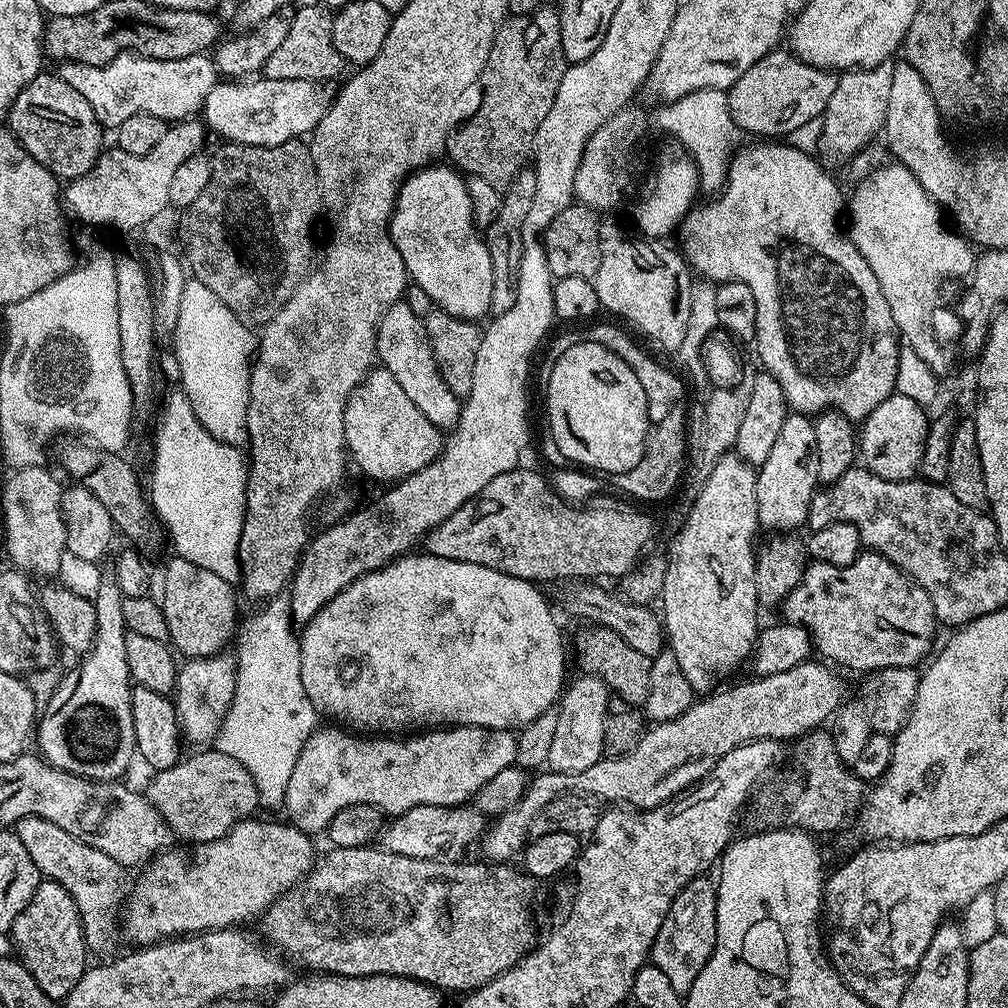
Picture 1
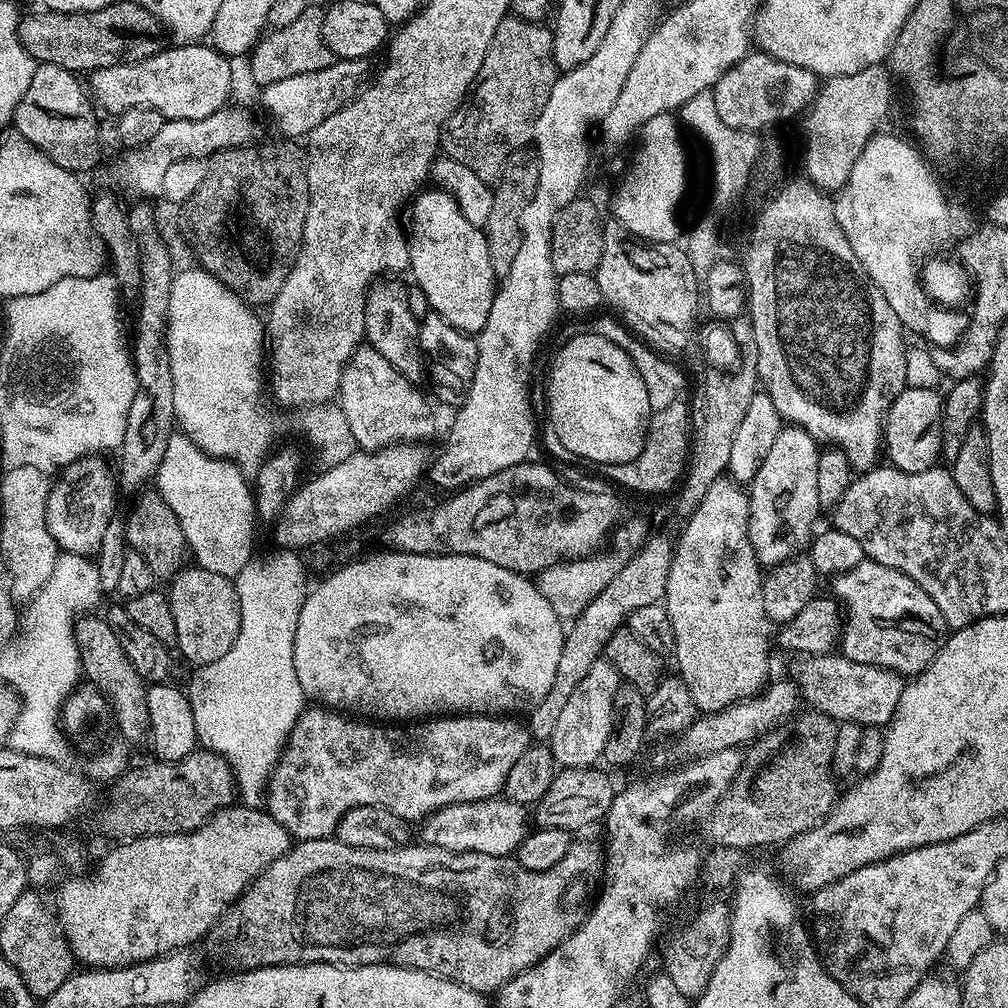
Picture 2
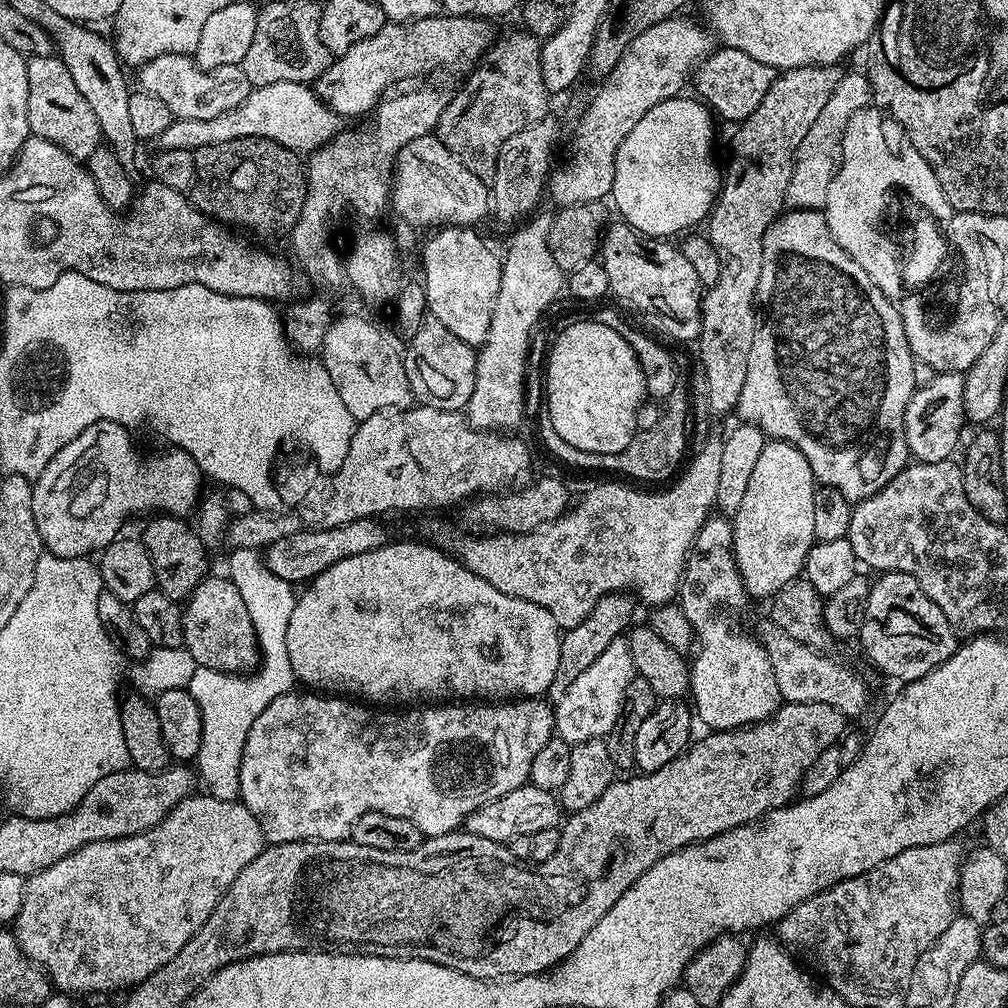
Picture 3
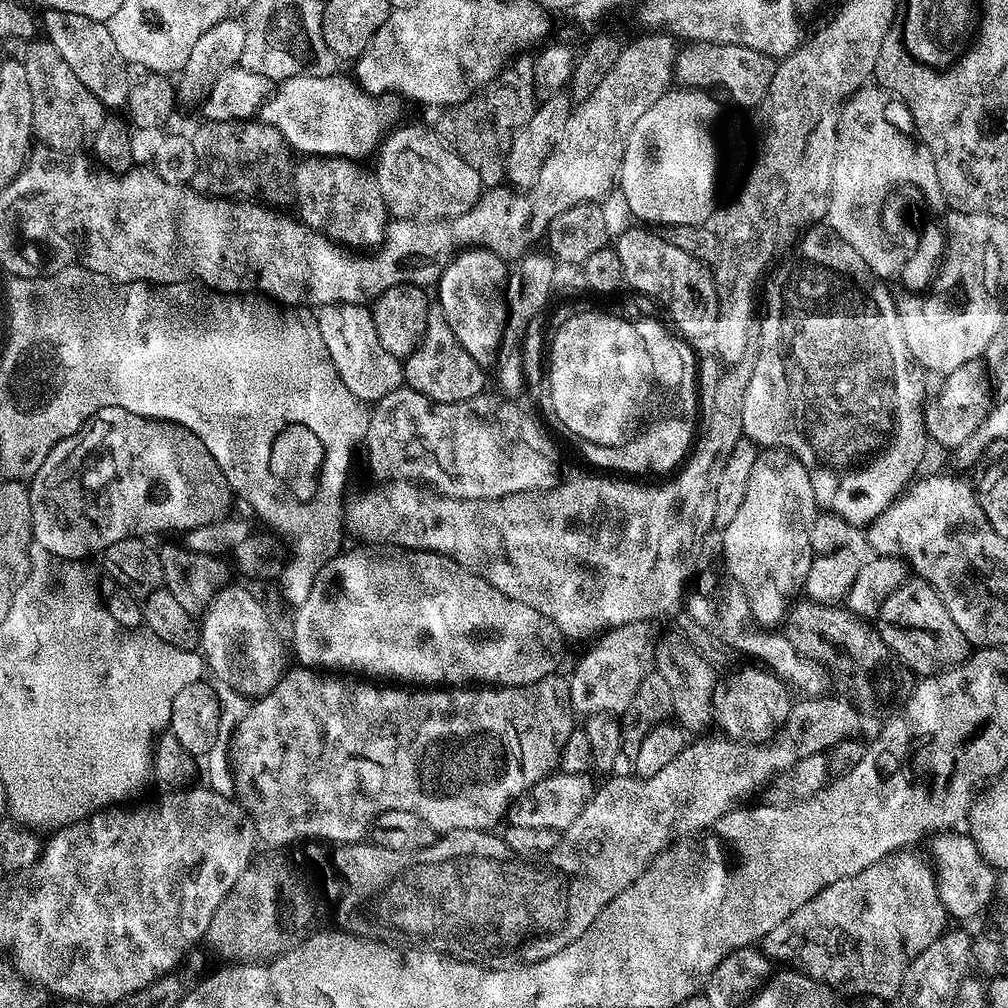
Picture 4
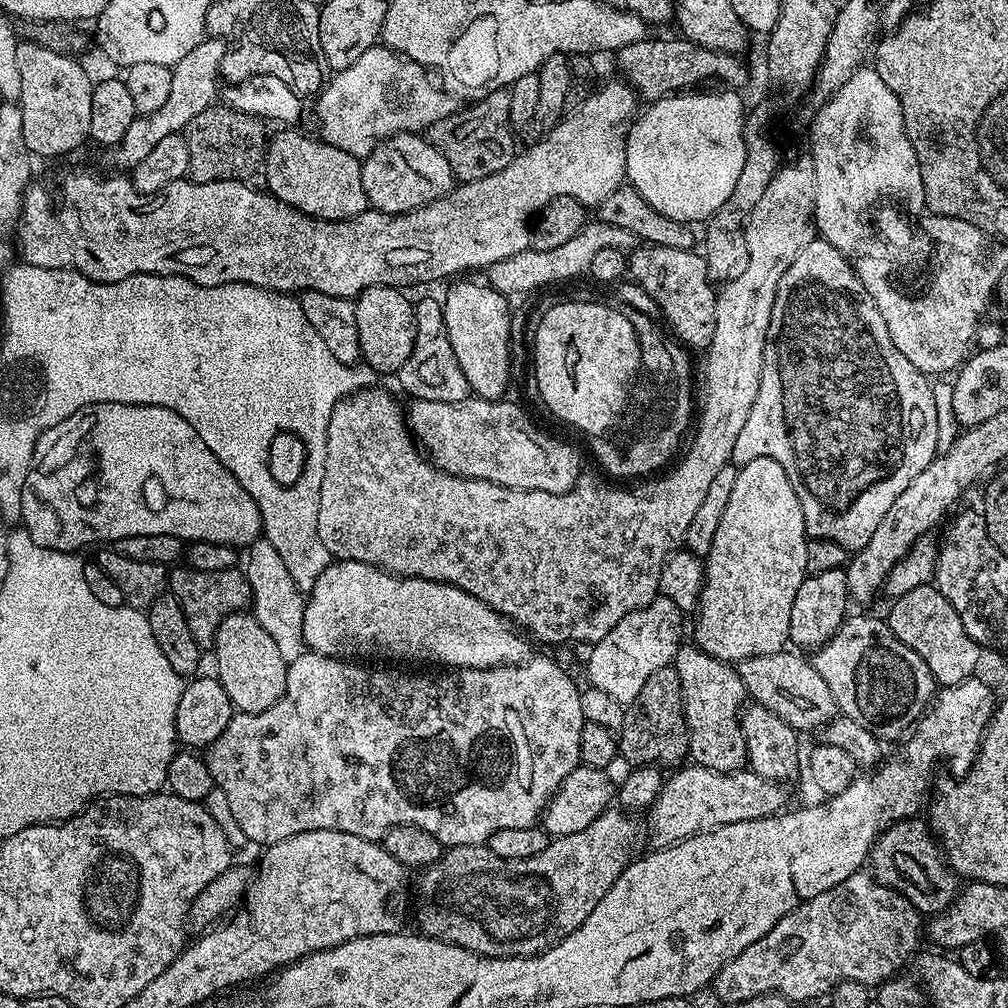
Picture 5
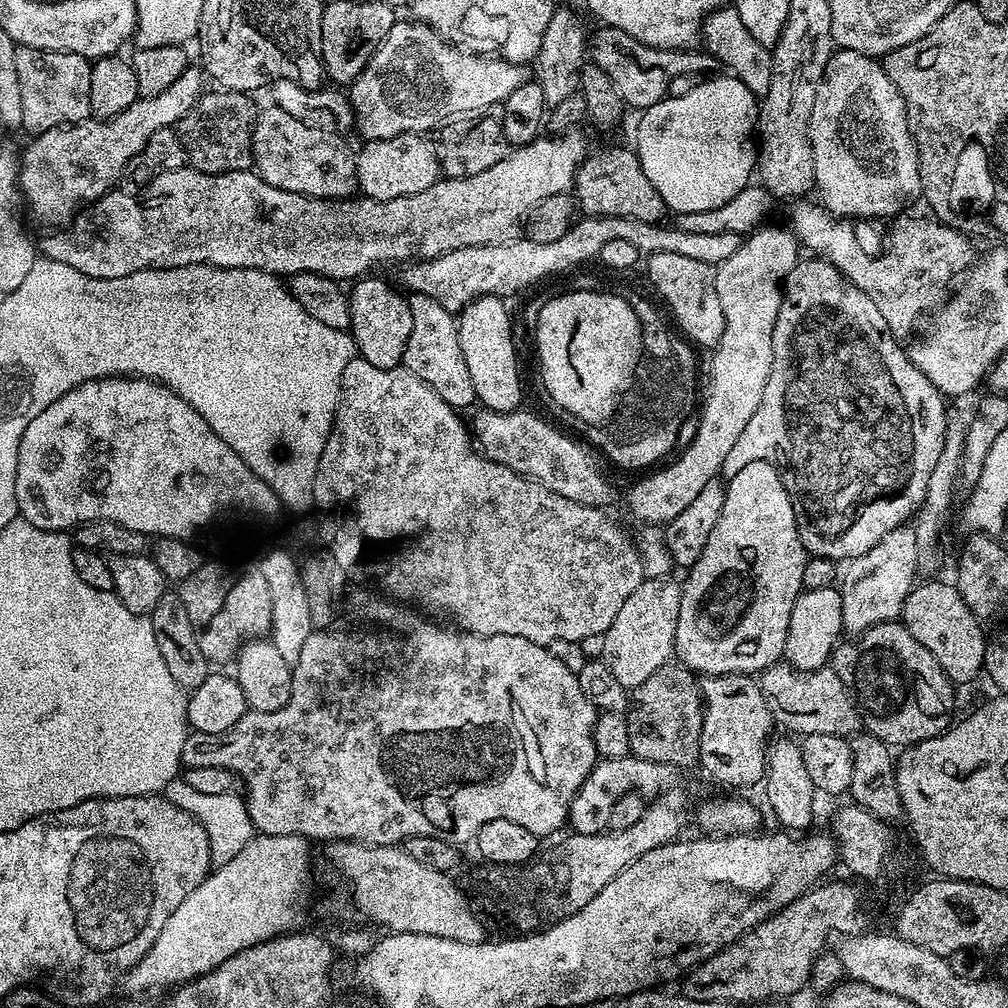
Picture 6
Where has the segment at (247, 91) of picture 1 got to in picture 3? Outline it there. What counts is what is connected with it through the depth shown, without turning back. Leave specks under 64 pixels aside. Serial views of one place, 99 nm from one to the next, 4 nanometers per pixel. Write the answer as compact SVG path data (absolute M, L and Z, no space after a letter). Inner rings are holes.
M427 16L421 20L411 22L386 22L378 34L350 46L350 50L339 53L338 58L333 59L332 64L314 82L314 91L323 104L327 104L337 116L364 116L375 109L386 93L395 84L403 80L416 80L419 76L428 76L431 72L464 72L471 73L484 58L484 53L492 47L494 35L487 19L479 16Z

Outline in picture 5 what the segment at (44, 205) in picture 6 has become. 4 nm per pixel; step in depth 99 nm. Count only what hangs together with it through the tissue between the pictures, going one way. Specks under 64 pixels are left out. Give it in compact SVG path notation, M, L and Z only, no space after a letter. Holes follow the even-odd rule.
M206 38L198 46L194 46L194 50L190 50L190 54L186 54L186 58L182 58L172 68L172 81L170 82L170 95L166 97L166 102L160 109L154 110L154 114L146 114L145 116L137 115L134 122L130 122L130 130L126 130L126 136L122 138L120 144L115 145L111 149L113 169L131 170L138 166L138 162L142 162L142 158L146 158L146 154L150 154L150 150L154 150L154 146L158 146L158 142L162 142L162 138L170 138L177 134L183 133L185 126L190 122L190 118L198 118L198 114L202 114L202 110L213 107L215 98L218 96L218 88L216 92L216 83L221 83L220 63L224 57L224 43L215 38Z

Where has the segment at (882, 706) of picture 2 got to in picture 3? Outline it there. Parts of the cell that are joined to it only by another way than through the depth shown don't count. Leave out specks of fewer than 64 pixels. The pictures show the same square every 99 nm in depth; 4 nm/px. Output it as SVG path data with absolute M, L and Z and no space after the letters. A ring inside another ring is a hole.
M770 618L758 631L758 639L764 645L774 670L774 682L778 682L781 701L789 704L822 702L834 706L846 718L860 716L868 708L868 684L852 668L847 668L840 660L835 660L824 650L817 650L790 638Z

